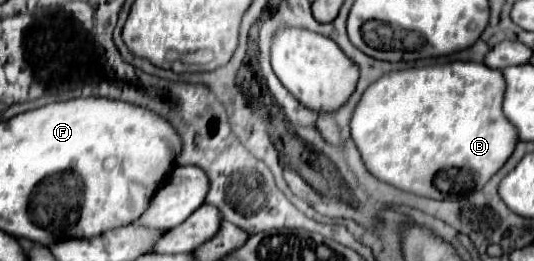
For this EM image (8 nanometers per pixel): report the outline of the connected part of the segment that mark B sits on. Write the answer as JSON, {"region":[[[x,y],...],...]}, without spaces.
{"region":[[[435,63],[391,71],[365,89],[351,117],[351,139],[371,175],[401,191],[429,199],[465,199],[481,189],[517,145],[517,129],[501,111],[505,79],[483,63]]]}

